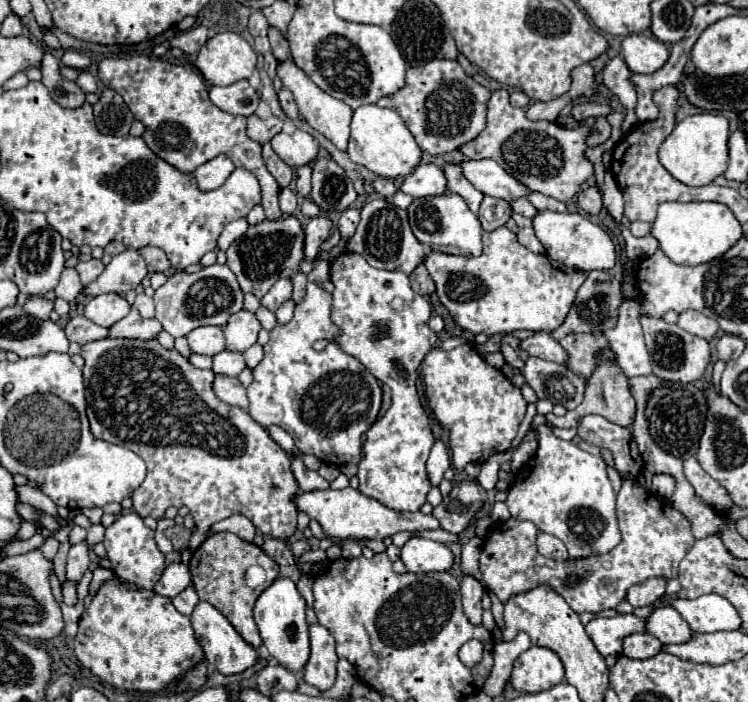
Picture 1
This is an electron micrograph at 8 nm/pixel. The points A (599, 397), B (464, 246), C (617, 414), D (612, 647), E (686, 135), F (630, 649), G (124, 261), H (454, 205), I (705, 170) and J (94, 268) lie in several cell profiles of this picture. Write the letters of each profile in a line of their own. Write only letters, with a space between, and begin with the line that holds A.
A C
B H
D
E I
F
G
J

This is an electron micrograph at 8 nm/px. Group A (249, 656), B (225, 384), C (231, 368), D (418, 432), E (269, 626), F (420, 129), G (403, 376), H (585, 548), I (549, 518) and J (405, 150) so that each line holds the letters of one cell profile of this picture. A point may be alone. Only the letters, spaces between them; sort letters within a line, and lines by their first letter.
A
B
C
D G
E
F
H I
J

